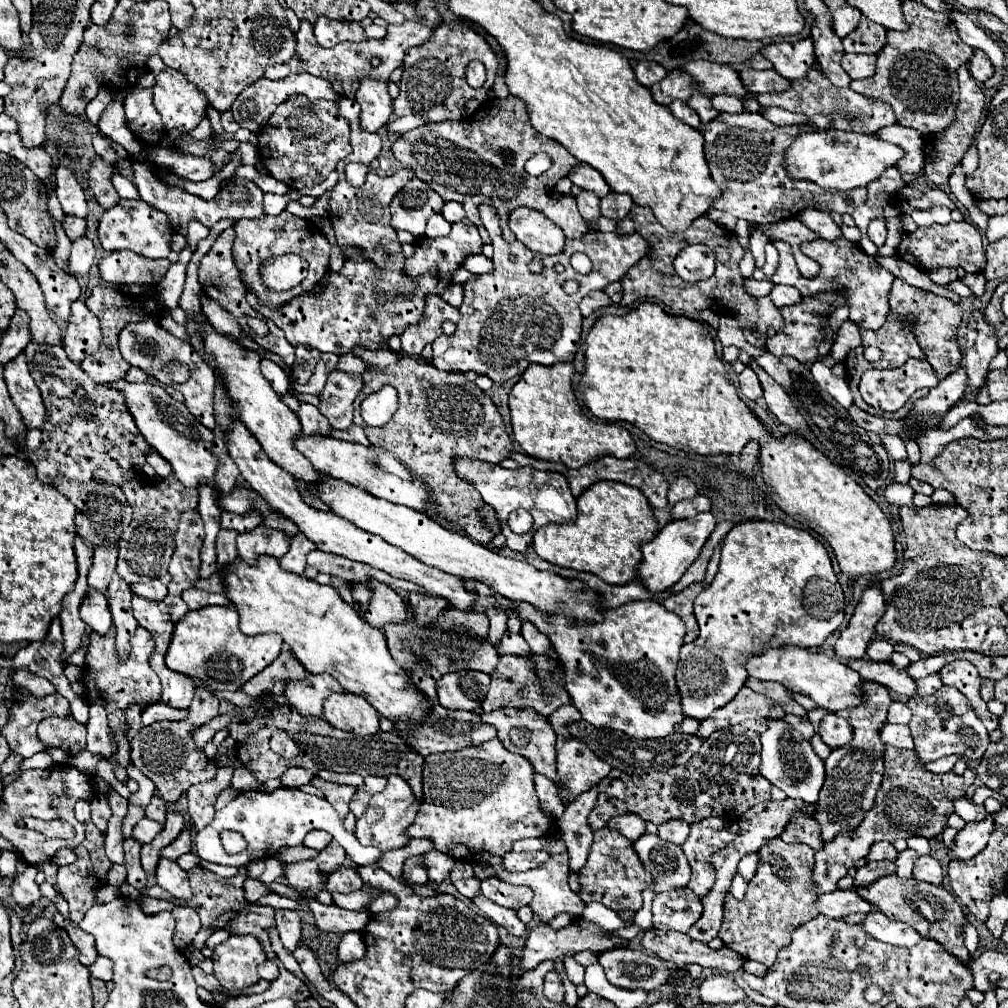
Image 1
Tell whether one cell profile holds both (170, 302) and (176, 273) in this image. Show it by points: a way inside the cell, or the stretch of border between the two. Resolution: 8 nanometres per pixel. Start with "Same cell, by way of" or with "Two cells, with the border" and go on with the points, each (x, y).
Same cell, by way of (178, 284)

